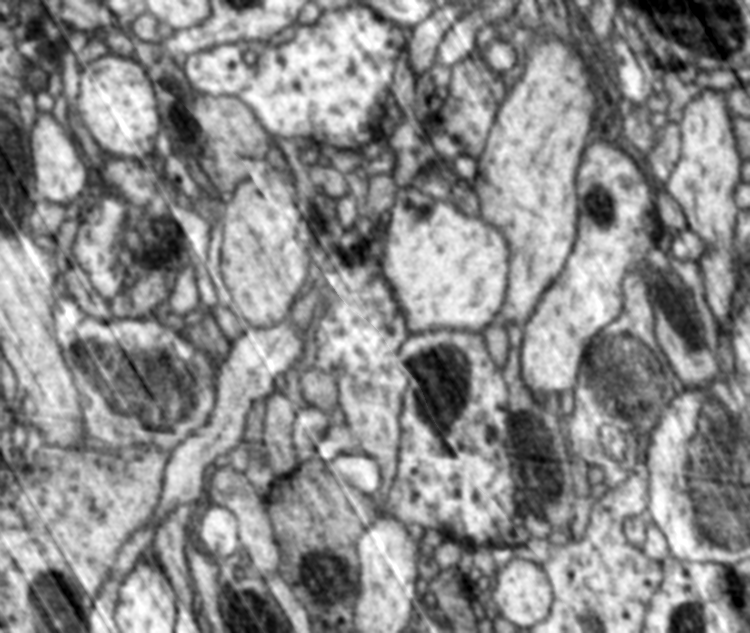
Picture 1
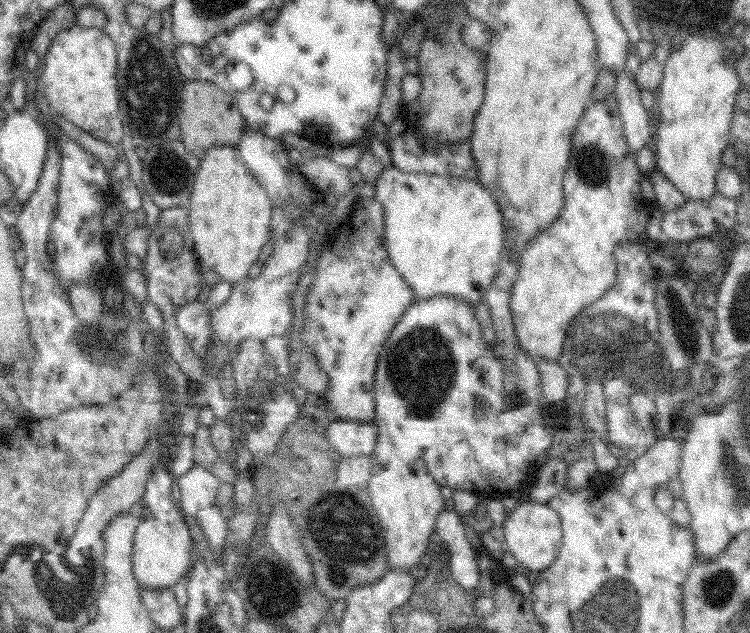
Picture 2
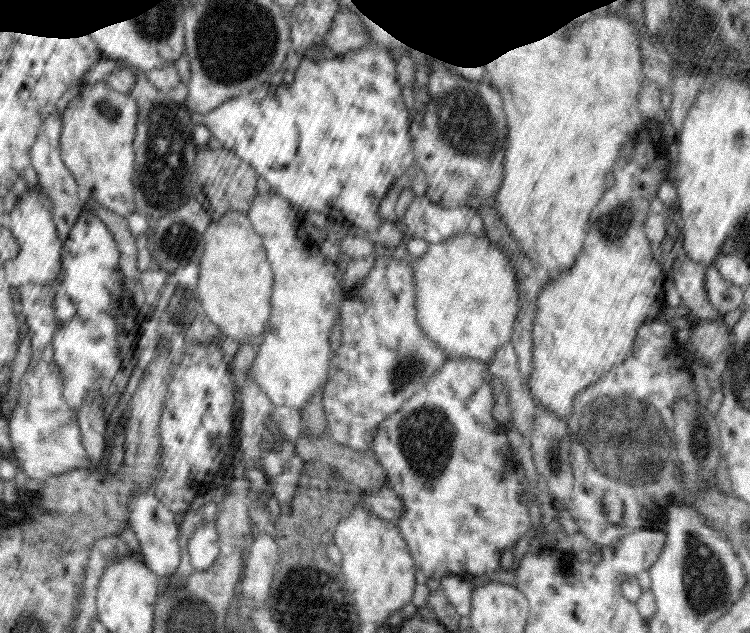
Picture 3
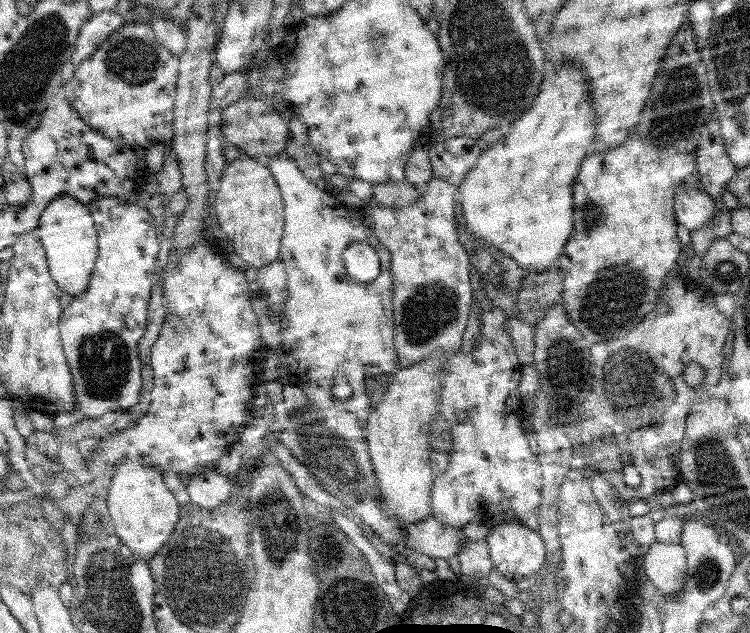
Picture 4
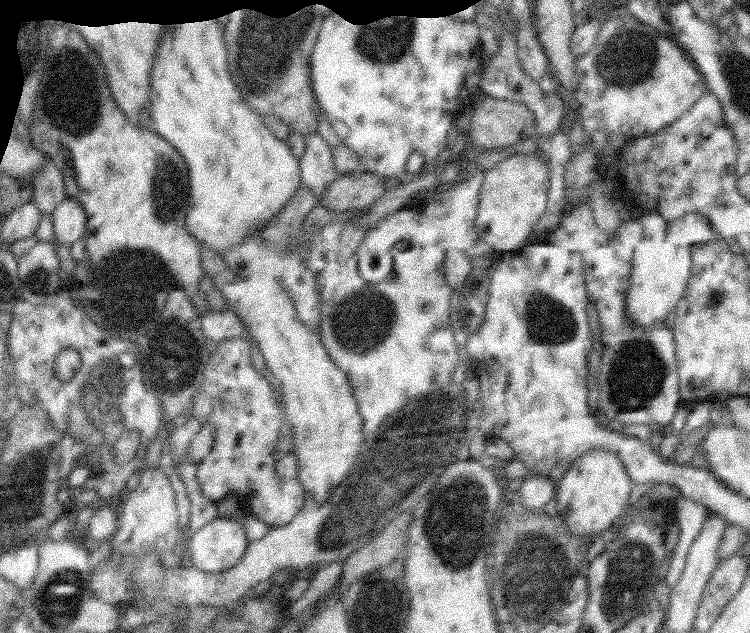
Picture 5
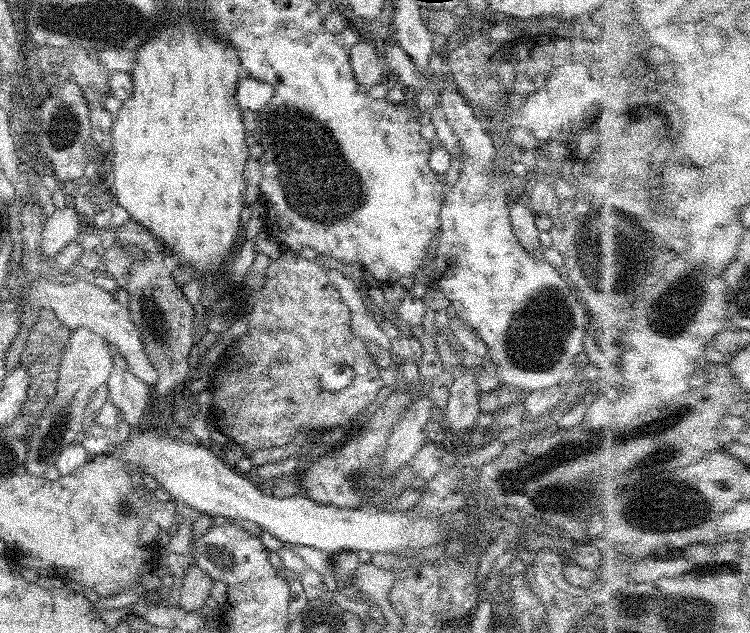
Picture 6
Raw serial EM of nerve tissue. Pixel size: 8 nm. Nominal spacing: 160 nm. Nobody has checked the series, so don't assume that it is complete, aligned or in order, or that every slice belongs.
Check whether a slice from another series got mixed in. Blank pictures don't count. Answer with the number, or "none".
6

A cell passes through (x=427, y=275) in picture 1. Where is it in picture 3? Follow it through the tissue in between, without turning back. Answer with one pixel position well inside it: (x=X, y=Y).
(x=466, y=296)

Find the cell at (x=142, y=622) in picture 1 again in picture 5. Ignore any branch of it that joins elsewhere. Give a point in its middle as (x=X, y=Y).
(x=595, y=490)

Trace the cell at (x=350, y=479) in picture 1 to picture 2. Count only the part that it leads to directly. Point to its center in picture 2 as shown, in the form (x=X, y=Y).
(x=350, y=438)

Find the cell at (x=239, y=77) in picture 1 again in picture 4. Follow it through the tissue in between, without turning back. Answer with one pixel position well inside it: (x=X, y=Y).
(x=363, y=81)

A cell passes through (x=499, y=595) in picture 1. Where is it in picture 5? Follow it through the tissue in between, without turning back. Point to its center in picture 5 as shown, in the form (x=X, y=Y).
(x=218, y=545)

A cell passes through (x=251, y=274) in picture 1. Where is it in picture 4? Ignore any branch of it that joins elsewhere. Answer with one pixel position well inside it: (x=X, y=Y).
(x=248, y=204)

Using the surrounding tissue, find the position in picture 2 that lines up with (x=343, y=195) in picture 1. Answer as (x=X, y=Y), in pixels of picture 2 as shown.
(x=326, y=182)

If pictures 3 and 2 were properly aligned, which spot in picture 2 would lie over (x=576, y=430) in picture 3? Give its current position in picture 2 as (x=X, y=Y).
(x=570, y=352)

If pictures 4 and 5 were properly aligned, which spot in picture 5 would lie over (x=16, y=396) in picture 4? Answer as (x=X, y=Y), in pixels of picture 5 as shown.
(x=718, y=397)

